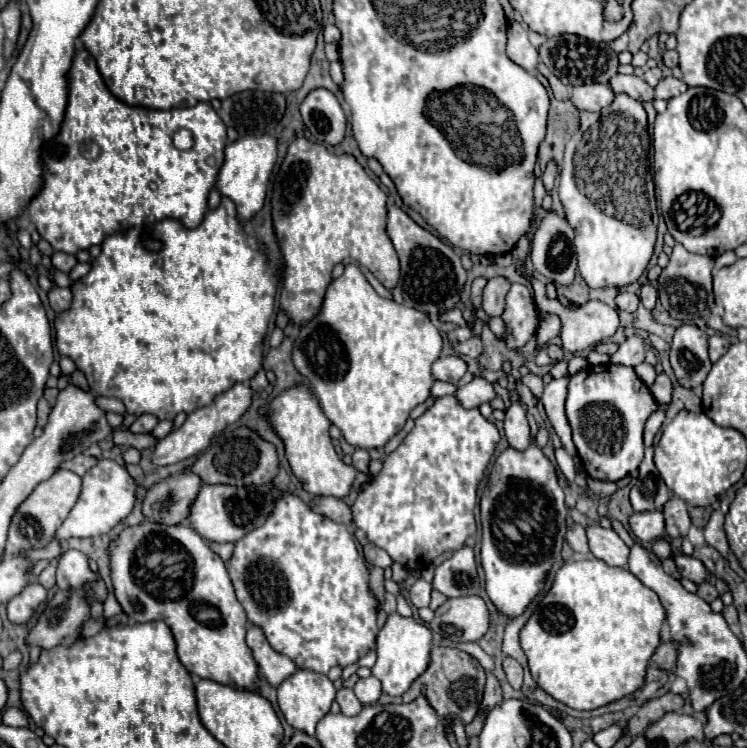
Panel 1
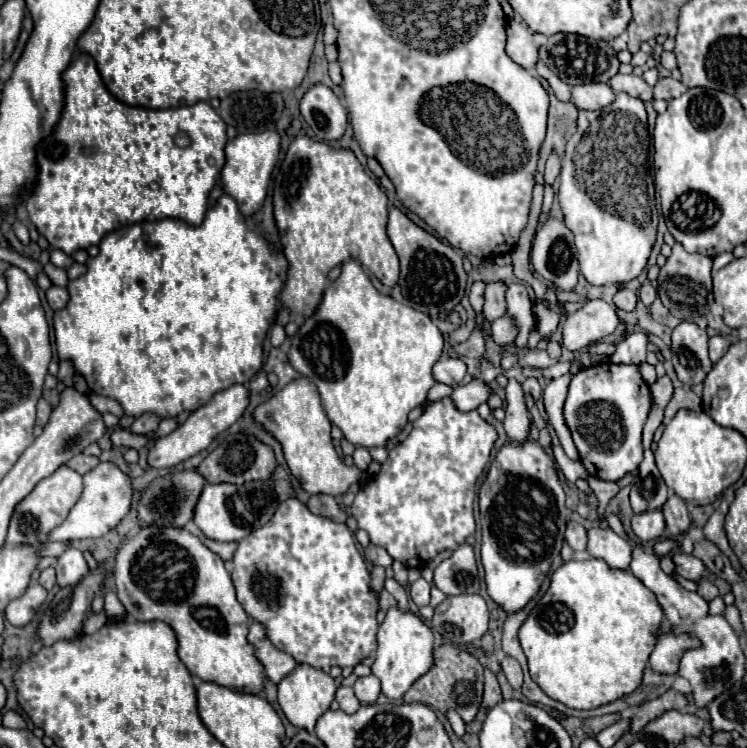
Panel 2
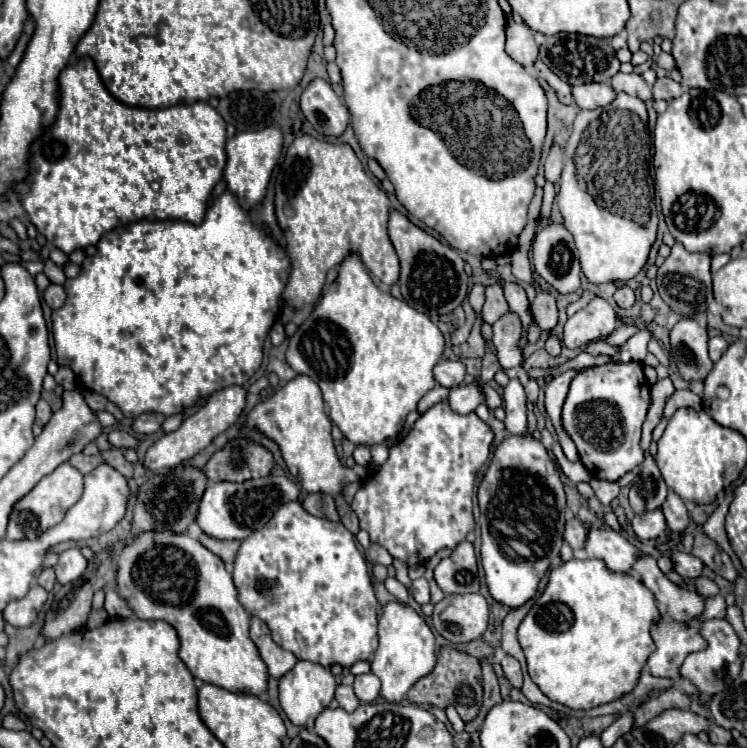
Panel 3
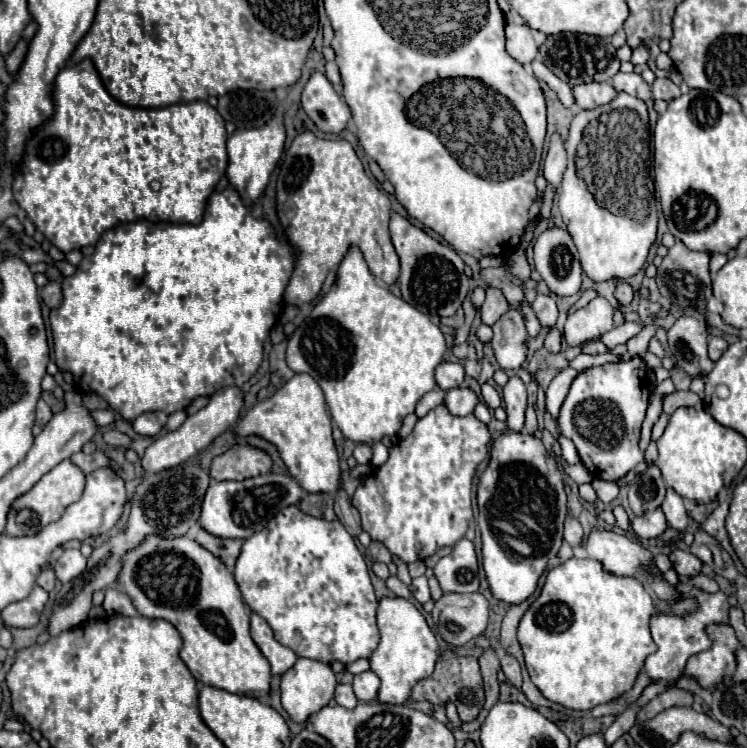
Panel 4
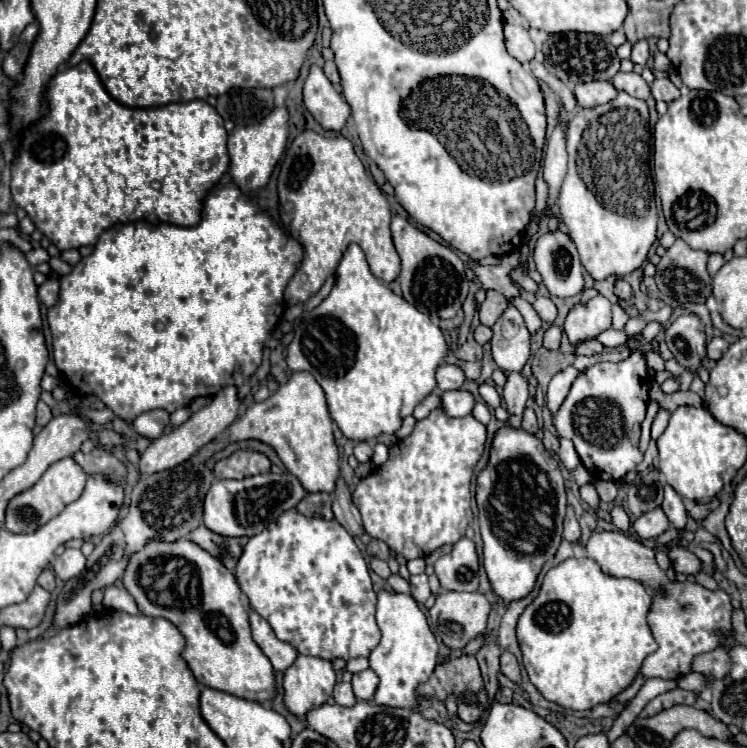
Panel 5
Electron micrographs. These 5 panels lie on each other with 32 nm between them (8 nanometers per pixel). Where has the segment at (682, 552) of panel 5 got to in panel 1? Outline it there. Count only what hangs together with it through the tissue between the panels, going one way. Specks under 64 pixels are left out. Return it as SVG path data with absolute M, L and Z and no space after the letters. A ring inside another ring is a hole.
M678 554L674 556L674 562L678 566L678 572L682 574L682 578L688 578L696 584L702 584L706 580L706 568L700 560L696 560L694 556L686 556L686 554Z

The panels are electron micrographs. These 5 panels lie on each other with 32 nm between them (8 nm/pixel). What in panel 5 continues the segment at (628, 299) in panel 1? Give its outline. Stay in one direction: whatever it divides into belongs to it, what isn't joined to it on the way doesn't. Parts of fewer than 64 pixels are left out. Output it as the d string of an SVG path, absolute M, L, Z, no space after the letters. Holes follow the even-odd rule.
M616 278L616 282L614 282L614 294L620 300L626 300L626 298L632 296L632 288L630 288L630 284L624 278Z

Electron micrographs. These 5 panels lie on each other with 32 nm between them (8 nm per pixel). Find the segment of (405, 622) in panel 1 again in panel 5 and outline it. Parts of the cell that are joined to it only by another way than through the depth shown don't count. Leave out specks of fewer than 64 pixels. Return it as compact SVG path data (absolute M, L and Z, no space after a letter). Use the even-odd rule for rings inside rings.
M380 590L376 602L376 620L382 630L382 640L368 656L370 668L380 678L374 704L418 710L418 686L432 676L438 662L438 644L428 628L426 616L412 594Z

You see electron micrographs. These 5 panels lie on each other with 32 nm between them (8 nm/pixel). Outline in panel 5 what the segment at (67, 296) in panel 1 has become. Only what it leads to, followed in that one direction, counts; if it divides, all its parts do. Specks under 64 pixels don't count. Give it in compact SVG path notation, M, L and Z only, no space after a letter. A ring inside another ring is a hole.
M46 278L46 282L42 286L38 286L38 298L44 306L54 306L58 300L58 280L56 278Z

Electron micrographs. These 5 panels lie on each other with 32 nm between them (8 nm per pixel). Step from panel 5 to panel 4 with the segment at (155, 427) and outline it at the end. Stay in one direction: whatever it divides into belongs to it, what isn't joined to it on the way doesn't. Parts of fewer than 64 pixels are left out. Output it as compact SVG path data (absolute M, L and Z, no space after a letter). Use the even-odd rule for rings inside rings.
M144 412L132 422L132 426L142 436L158 436L162 432L166 420L168 420L166 412Z

